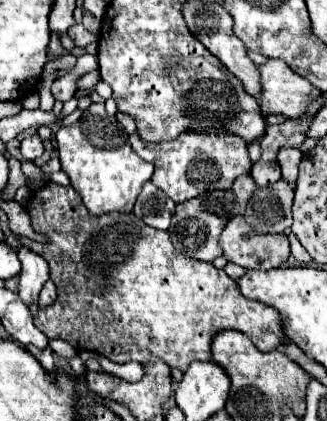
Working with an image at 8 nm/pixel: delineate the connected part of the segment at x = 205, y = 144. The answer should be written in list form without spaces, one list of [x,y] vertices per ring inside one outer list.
[[[191,130],[191,132],[181,132],[175,140],[171,142],[145,142],[133,132],[129,136],[131,148],[147,162],[155,164],[155,172],[151,176],[151,182],[167,192],[167,196],[173,202],[185,202],[195,196],[201,196],[205,192],[213,190],[229,190],[233,180],[241,174],[247,174],[253,166],[249,154],[247,154],[247,144],[243,138],[231,132],[221,132],[221,130]]]

